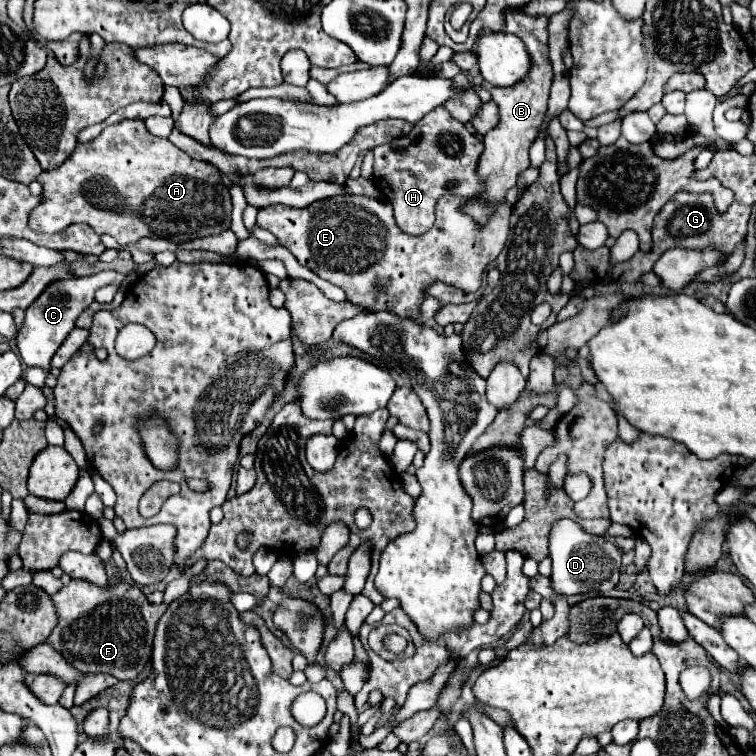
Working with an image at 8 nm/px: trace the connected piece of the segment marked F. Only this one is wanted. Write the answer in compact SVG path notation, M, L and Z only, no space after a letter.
M71 580L51 596L59 622L47 642L71 662L79 672L107 672L119 680L135 680L151 660L153 634L167 604L153 606L139 586L125 582L99 588L91 582Z

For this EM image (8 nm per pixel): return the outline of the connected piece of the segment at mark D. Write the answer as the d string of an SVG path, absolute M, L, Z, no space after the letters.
M561 518L553 524L549 534L549 558L553 562L551 568L551 588L557 596L575 596L591 590L609 592L619 582L621 568L621 550L605 538L597 538L595 534L585 532L575 520Z

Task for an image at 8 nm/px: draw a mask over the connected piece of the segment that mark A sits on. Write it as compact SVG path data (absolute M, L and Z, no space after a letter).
M123 120L107 126L101 136L87 144L77 142L73 154L59 168L41 172L37 180L43 184L45 202L31 212L29 226L43 234L55 234L69 224L83 222L97 234L113 236L119 244L131 244L139 238L187 242L193 238L221 234L231 226L231 198L229 190L221 184L217 168L207 162L193 160L167 138L153 136L145 128L143 120Z

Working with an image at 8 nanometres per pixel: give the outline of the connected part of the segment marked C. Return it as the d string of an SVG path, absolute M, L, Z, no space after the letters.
M99 272L93 276L71 278L71 280L53 282L51 286L47 286L47 290L25 310L25 322L17 336L17 350L19 350L23 364L51 372L53 354L59 350L59 346L69 336L69 332L75 328L77 316L93 302L95 290L101 286L107 286L107 284L121 284L121 282L133 284L135 280L131 280L131 278L127 278L127 274L119 274L119 272Z

